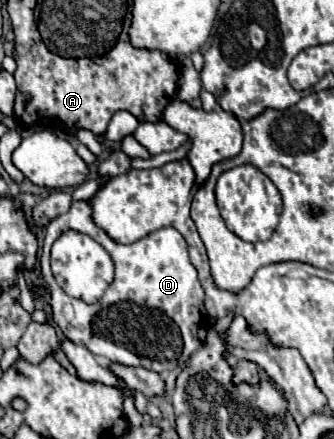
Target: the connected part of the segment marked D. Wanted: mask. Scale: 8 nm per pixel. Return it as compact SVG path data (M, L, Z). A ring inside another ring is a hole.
M80 200L80 202L72 204L70 212L50 220L50 224L46 226L46 240L44 240L42 256L40 256L40 270L42 270L42 276L44 276L50 296L52 296L52 314L54 314L56 324L62 328L62 332L72 342L84 344L92 354L106 356L108 360L118 362L118 364L144 366L154 372L164 372L164 370L180 368L200 348L200 344L206 338L208 322L206 322L206 310L204 310L204 290L198 282L196 268L188 260L186 242L184 242L182 234L172 226L160 228L160 230L140 238L134 244L118 244L100 226L96 226L96 222L92 218L92 202ZM68 230L76 230L76 232L92 236L98 244L102 244L106 248L106 252L110 254L110 258L116 266L116 276L114 276L112 286L94 304L86 304L86 302L80 302L78 298L68 296L52 276L50 248Z

